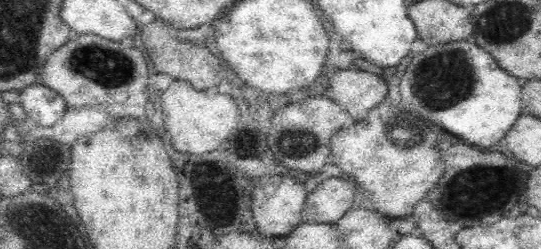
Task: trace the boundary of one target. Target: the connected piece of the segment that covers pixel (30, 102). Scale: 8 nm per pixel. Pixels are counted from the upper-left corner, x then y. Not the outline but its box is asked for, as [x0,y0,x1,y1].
[20,84,67,127]

